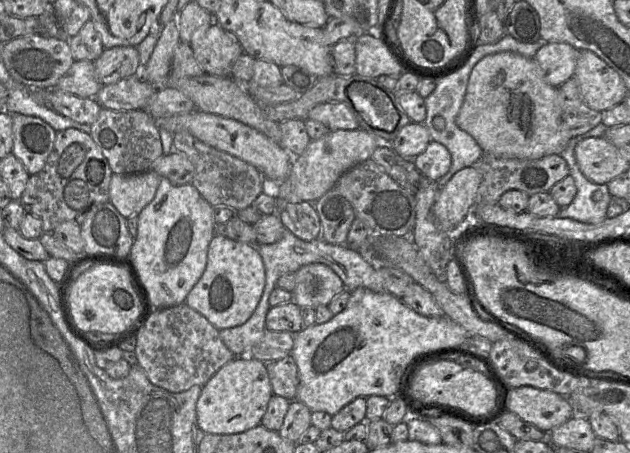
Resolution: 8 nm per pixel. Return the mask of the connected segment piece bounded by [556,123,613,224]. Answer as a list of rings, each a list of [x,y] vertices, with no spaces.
[[[600,123],[588,132],[572,137],[560,154],[568,165],[569,175],[574,179],[576,196],[567,207],[560,208],[556,218],[570,218],[589,224],[598,224],[607,218],[606,211],[613,200],[607,184],[590,182],[581,173],[575,157],[575,147],[579,142],[591,137],[603,137],[607,129]]]

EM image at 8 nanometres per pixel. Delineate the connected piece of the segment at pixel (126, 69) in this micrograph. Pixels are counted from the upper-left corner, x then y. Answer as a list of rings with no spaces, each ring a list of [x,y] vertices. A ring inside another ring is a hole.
[[[133,46],[104,48],[93,63],[96,78],[104,86],[130,76],[138,76],[139,54]]]

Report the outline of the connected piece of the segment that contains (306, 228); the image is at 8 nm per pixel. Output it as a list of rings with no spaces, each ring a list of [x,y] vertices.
[[[288,203],[279,214],[279,218],[286,229],[304,241],[313,241],[321,237],[320,218],[313,203]]]

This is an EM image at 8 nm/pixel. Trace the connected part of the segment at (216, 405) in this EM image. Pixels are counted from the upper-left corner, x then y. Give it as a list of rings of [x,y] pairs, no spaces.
[[[251,356],[235,357],[202,386],[197,401],[197,421],[205,433],[236,434],[261,424],[273,396],[266,363]]]

